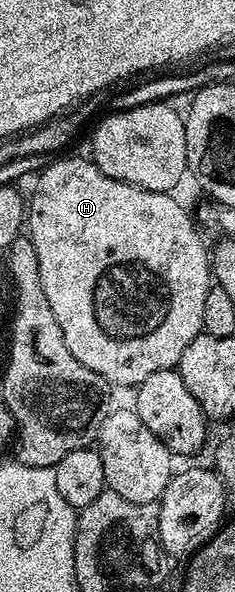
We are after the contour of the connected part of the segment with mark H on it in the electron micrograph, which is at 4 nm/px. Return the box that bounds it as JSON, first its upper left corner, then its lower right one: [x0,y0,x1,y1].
[25,156,213,390]

